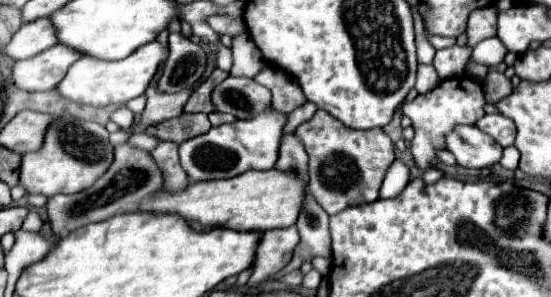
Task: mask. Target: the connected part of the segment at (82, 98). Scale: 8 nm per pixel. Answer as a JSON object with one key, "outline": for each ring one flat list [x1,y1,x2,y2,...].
{"outline":[[152,41,138,47,138,51,130,53,126,59,120,59,120,61,98,61,98,59,82,57,78,59,78,63,70,65,70,71,66,73,62,83,58,83,56,91,62,97,82,105,94,105,94,107,106,107,110,103,124,105,126,101,140,97,146,91,152,75,156,73,160,61,166,59,166,55,168,55,168,49]]}

